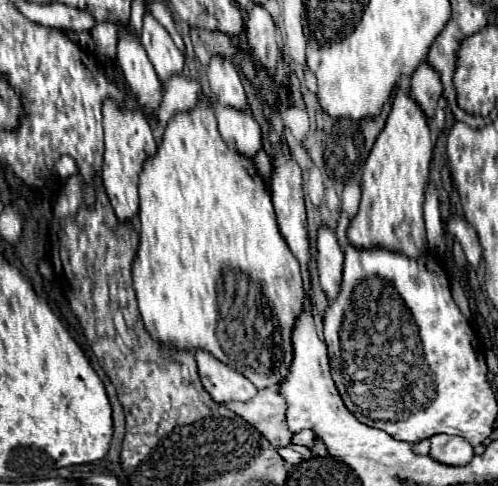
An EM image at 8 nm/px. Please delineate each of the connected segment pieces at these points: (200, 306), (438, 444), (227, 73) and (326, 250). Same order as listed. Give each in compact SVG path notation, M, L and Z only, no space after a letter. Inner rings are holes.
M202 99L194 111L186 111L186 115L174 115L162 135L162 141L152 157L146 159L142 173L140 173L140 241L138 249L134 255L132 263L132 279L134 279L134 289L136 289L136 299L138 307L142 313L142 321L150 335L162 343L172 343L176 349L196 349L202 347L208 353L212 353L216 359L224 361L226 365L234 367L242 375L246 375L258 389L264 387L274 387L278 385L290 367L292 361L292 327L298 311L302 309L302 275L300 275L300 265L298 259L294 259L292 251L286 247L286 241L282 239L270 199L270 191L260 177L256 165L252 159L238 155L236 151L230 151L224 143L224 139L218 133L218 123L214 109L210 101Z
M434 435L430 439L430 457L438 463L444 465L452 465L452 467L460 467L470 463L470 459L474 457L474 449L472 445L462 439L462 437L454 437L454 435Z
M214 57L208 65L208 81L210 81L210 89L216 95L218 103L240 109L240 111L248 107L240 75L236 67L232 65L232 61Z
M322 225L316 235L316 267L318 267L318 279L328 295L328 299L336 299L338 287L342 283L342 263L344 263L344 253L338 247L336 235L332 229Z

